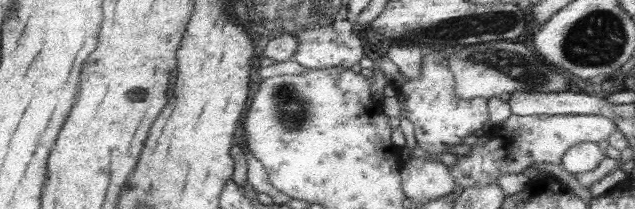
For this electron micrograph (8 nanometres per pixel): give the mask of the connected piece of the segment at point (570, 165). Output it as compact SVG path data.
M583 142L571 147L561 163L567 172L583 174L597 168L605 157L604 153L597 143Z

